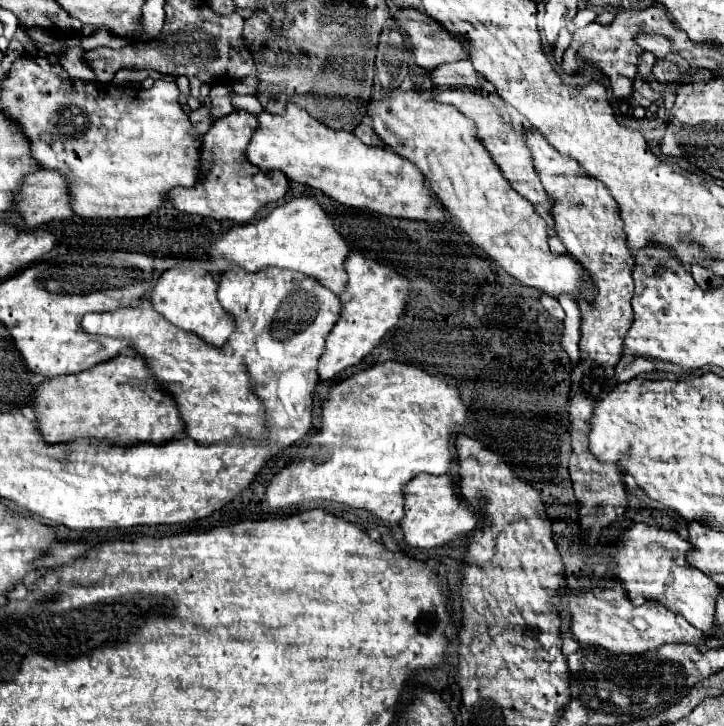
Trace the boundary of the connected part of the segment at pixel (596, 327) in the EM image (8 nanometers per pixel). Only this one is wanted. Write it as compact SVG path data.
M527 130L527 144L529 144L533 160L535 160L535 170L541 178L547 194L551 194L551 198L555 200L555 206L553 206L551 214L553 214L553 220L555 220L557 236L563 240L567 252L583 266L583 270L591 278L591 284L597 288L597 296L591 302L587 302L585 298L579 298L579 310L581 310L581 340L579 340L581 362L589 360L595 366L607 368L609 362L619 362L621 360L621 356L623 356L623 338L625 338L625 332L629 330L631 320L633 320L633 310L631 310L633 278L631 278L631 272L635 268L635 258L633 258L631 250L627 248L627 244L625 244L623 220L619 218L619 206L599 180L589 178L589 174L583 174L583 170L577 166L577 162L573 158L561 156L557 150L551 150L549 142L541 134L535 134L535 132Z

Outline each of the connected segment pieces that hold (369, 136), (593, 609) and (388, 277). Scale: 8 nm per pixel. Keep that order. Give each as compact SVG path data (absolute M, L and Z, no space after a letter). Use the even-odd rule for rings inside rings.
M359 124L359 126L353 130L353 134L355 134L361 142L365 142L367 146L379 146L379 144L381 144L381 140L375 136L375 132L371 130L369 124Z
M593 588L591 592L583 592L581 596L573 596L571 600L559 598L559 610L571 612L571 630L579 642L603 646L615 654L643 654L645 650L659 650L665 644L673 642L689 642L687 622L677 620L677 614L659 606L657 602L645 602L635 606L623 596L623 588Z
M351 252L347 256L345 268L349 272L349 280L345 292L339 296L343 302L343 312L327 336L327 346L319 362L321 380L331 380L339 372L361 364L363 358L381 344L383 336L405 314L405 308L413 294L413 280L397 274L393 266L387 266L375 258L367 258L361 252Z

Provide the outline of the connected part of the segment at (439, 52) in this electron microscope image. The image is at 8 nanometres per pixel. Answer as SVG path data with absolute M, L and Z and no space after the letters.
M401 8L395 20L399 28L409 34L415 62L421 68L431 72L441 64L469 58L469 44L443 30L443 26L433 22L427 14L411 8Z

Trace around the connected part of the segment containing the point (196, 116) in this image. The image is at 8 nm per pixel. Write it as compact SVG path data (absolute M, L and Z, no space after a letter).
M205 102L199 110L193 110L189 114L193 126L197 128L199 134L205 134L213 126L213 116L211 116L211 102Z

